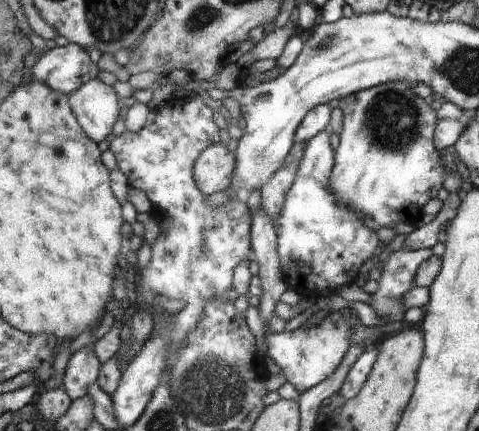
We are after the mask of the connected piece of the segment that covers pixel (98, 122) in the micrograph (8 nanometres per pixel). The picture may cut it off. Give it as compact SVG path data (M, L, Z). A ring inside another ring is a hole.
M95 78L71 94L70 102L91 139L101 143L113 138L113 129L121 117L123 106L115 87Z

